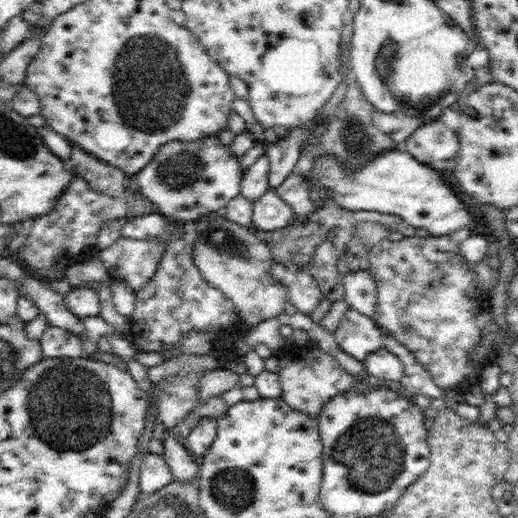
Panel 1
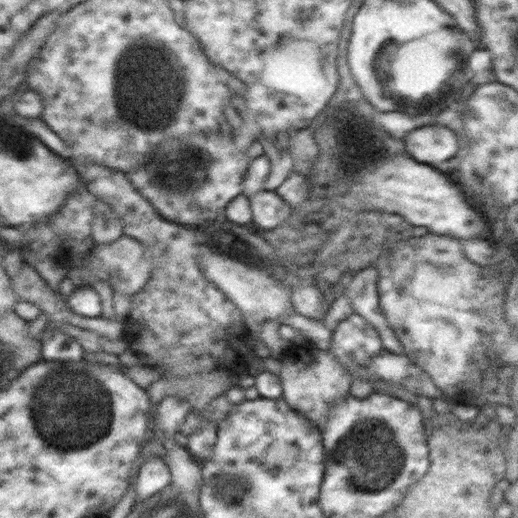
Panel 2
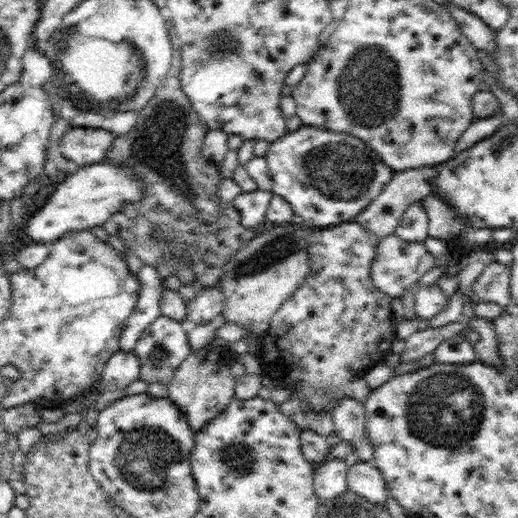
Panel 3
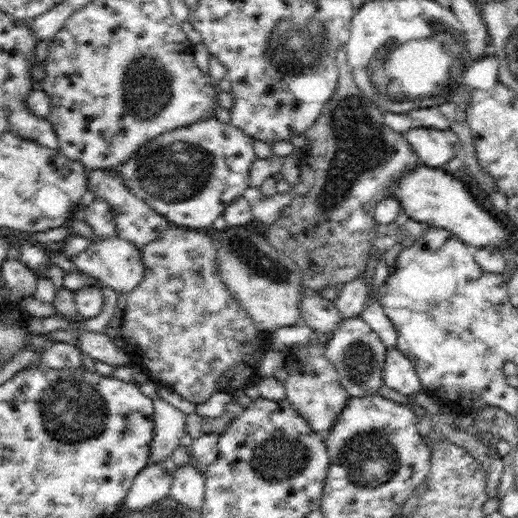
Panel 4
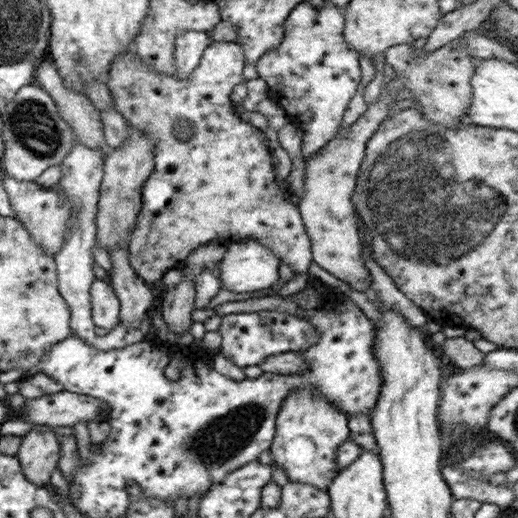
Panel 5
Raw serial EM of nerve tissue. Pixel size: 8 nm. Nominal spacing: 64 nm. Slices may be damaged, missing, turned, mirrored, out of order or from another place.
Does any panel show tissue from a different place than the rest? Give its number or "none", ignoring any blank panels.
5

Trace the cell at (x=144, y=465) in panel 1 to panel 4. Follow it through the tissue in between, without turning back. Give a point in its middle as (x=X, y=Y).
(x=152, y=485)

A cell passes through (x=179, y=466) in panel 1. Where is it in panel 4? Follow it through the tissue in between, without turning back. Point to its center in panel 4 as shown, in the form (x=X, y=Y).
(x=187, y=486)

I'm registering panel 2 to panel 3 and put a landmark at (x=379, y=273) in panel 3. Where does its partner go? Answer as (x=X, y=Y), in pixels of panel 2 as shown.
(x=138, y=273)

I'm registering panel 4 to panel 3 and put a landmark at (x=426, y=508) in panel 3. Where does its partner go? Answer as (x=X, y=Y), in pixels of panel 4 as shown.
(x=91, y=508)

